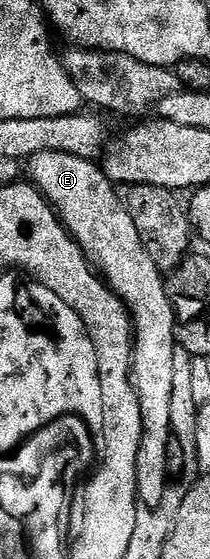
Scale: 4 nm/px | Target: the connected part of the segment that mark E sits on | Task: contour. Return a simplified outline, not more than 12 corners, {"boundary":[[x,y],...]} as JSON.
{"boundary":[[92,159],[31,182],[133,323],[145,508],[165,498],[175,315],[117,186]]}

